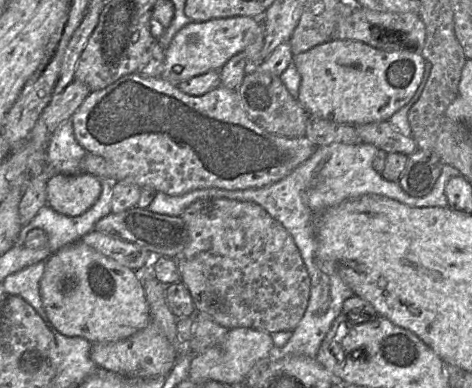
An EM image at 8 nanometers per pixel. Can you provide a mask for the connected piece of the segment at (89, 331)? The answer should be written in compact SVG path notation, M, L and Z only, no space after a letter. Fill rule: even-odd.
M80 241L45 260L39 290L54 328L67 337L83 338L92 344L124 340L151 321L144 288L136 273Z

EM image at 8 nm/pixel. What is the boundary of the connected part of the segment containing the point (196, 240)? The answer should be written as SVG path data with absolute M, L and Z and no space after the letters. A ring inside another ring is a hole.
M229 199L196 201L180 217L189 239L175 262L196 312L208 314L228 330L250 328L272 334L296 328L308 305L310 278L292 236L279 222L256 203Z

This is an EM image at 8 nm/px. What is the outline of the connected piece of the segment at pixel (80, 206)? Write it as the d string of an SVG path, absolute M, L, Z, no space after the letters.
M57 174L47 183L47 205L59 214L77 217L99 199L102 186L90 174Z

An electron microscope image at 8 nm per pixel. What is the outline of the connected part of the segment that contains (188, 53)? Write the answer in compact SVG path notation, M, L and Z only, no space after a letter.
M233 16L204 22L191 22L180 29L165 49L161 78L178 85L193 77L220 69L236 54L242 52L259 33L259 18Z

